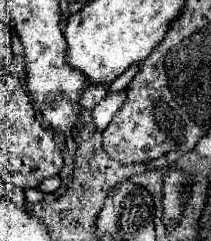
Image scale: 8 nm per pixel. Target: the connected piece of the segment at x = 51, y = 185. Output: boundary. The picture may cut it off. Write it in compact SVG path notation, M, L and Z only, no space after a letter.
M56 175L51 178L43 179L37 189L46 194L53 194L60 187L60 185L61 179L59 175Z

